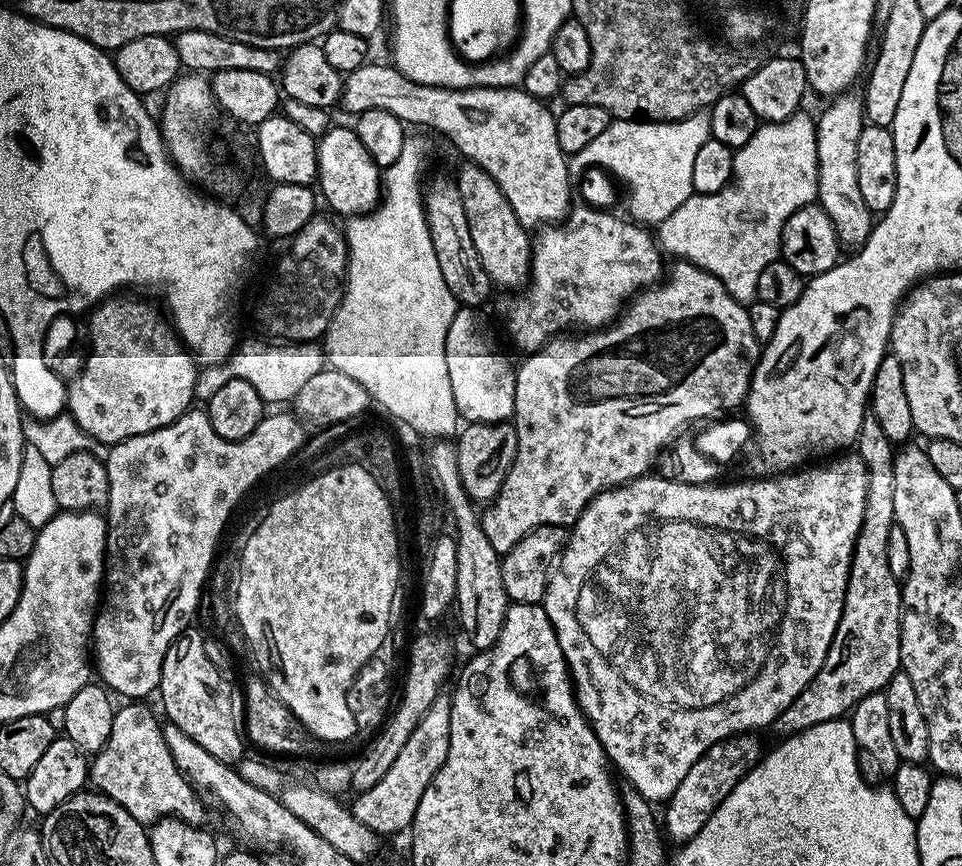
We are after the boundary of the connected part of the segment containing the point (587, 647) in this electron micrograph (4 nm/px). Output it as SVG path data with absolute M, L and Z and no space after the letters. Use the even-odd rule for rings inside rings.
M840 454L835 458L829 459L827 462L820 462L817 468L813 466L804 466L799 470L789 470L783 474L773 475L772 480L744 480L741 484L728 484L725 488L719 488L720 484L716 482L709 482L707 484L687 485L685 482L668 481L659 474L649 474L640 476L636 480L630 480L627 484L620 484L617 488L605 488L600 492L589 504L584 507L582 514L576 519L576 523L571 525L568 533L568 541L564 544L564 550L560 553L549 577L548 589L544 595L543 610L546 618L550 618L550 626L554 626L554 634L558 634L558 646L562 646L562 654L568 663L568 671L575 683L580 684L584 688L592 688L595 684L604 684L608 680L608 676L617 684L622 690L626 689L628 700L596 700L596 696L592 692L580 692L578 699L580 701L580 709L584 711L584 717L588 720L588 725L594 730L594 734L598 738L598 742L602 742L604 753L608 756L611 767L617 773L620 772L629 780L631 791L642 794L642 798L651 800L653 802L666 802L674 794L674 790L678 790L678 782L682 782L682 778L686 778L686 773L690 770L690 766L694 766L694 762L698 762L698 758L702 758L702 754L706 754L706 750L710 750L710 746L714 746L718 742L730 739L731 736L738 736L741 734L752 734L764 726L771 727L775 725L776 720L782 714L782 710L786 710L786 706L790 706L790 702L794 702L794 698L798 698L802 694L802 690L806 690L806 686L814 678L814 674L818 674L818 670L822 670L822 662L826 662L826 654L830 650L830 642L834 638L834 630L838 630L838 622L842 618L842 606L844 605L844 595L846 594L846 586L848 585L848 571L850 570L850 562L852 561L852 551L854 550L854 542L858 538L858 530L862 526L862 514L866 510L866 482L868 475L866 474L866 466L861 462L859 455L851 454L852 456L844 456L848 454ZM663 523L672 524L692 524L692 528L704 528L704 532L720 532L720 536L726 535L728 532L739 532L745 536L754 536L763 538L767 543L773 546L781 546L780 544L788 544L788 560L786 556L786 563L783 565L784 570L784 587L786 589L786 599L782 609L782 619L778 625L778 632L769 635L768 651L775 654L774 658L769 659L768 663L755 673L749 682L747 682L743 691L729 693L727 698L717 700L711 706L690 706L686 710L682 710L682 714L678 712L676 716L672 714L670 720L668 716L664 718L662 714L662 702L656 702L656 714L654 714L654 724L652 724L652 700L646 698L646 694L642 694L635 686L628 686L626 678L623 674L618 674L618 670L611 661L606 658L594 659L592 651L592 643L590 638L584 636L582 626L576 617L576 607L578 606L578 594L582 590L582 586L587 582L588 577L592 572L606 559L611 552L616 548L616 545L621 540L625 540L627 536L634 530L642 530L646 525Z

